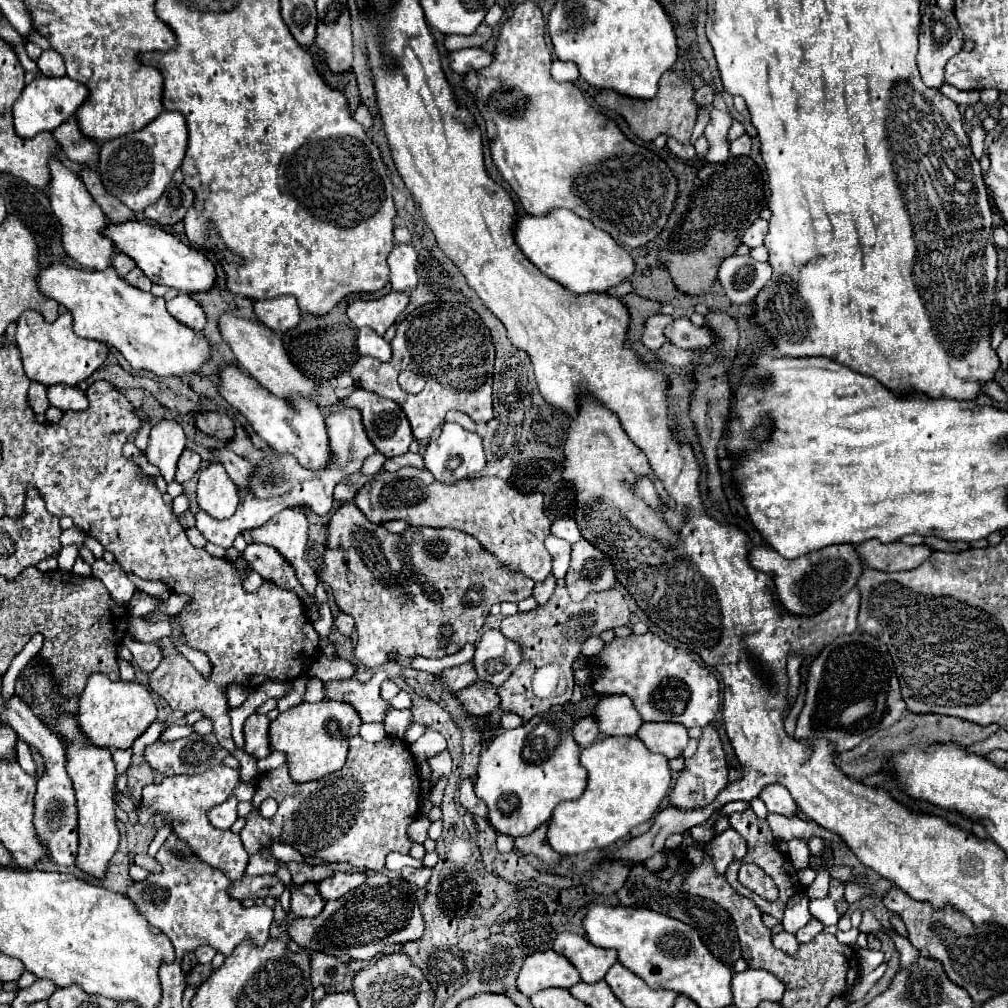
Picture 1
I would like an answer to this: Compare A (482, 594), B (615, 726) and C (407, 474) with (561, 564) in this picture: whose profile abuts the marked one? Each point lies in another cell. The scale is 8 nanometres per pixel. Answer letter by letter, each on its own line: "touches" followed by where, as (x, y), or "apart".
A: apart
B: apart
C: touches (548, 551)

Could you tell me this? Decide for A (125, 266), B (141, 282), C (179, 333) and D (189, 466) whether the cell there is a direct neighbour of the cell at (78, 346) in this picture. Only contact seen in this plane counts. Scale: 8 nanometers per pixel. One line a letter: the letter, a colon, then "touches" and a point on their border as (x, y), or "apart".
A: apart
B: apart
C: touches (86, 338)
D: apart

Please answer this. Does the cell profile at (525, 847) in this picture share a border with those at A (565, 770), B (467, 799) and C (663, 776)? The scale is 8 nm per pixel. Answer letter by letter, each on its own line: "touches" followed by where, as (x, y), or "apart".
A: touches (533, 831)
B: apart
C: touches (549, 843)

